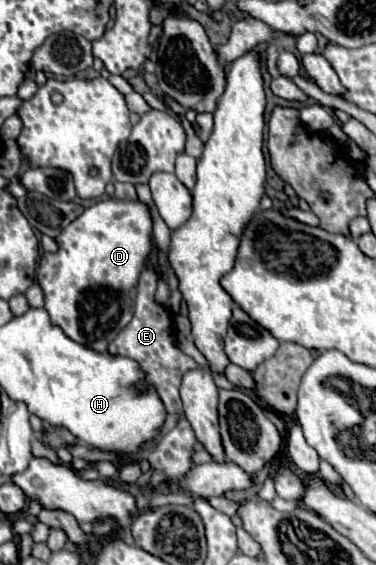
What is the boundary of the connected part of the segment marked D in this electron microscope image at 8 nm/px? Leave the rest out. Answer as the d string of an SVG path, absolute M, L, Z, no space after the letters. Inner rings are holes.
M140 199L98 201L86 207L80 217L64 227L56 237L56 243L56 253L42 253L36 275L44 293L44 309L48 311L52 323L62 327L70 339L94 351L106 351L108 343L130 323L134 315L138 277L146 267L146 259L152 251L152 213Z

